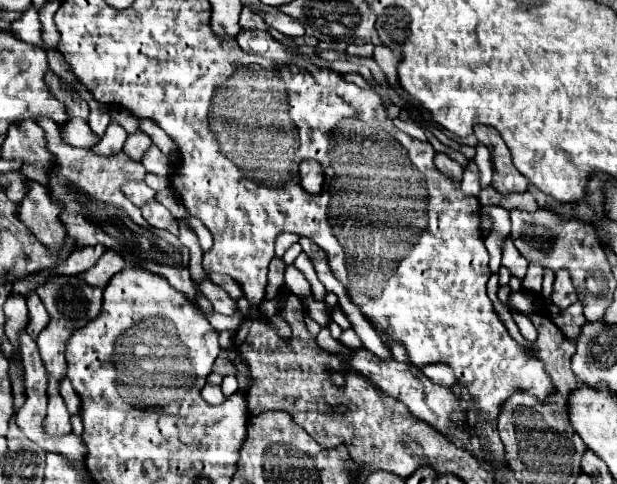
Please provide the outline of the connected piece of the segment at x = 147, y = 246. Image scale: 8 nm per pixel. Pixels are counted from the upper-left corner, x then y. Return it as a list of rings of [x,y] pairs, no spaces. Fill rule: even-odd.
[[[39,119],[37,123],[45,129],[49,151],[53,151],[53,157],[57,159],[49,191],[53,197],[65,203],[61,223],[67,227],[67,235],[73,235],[77,239],[77,249],[85,245],[105,245],[107,249],[115,249],[123,255],[127,265],[135,265],[139,269],[147,269],[165,277],[171,283],[171,287],[181,291],[189,299],[189,303],[197,307],[195,287],[189,277],[187,247],[183,247],[181,241],[169,231],[151,227],[143,219],[141,209],[129,203],[125,195],[121,195],[121,183],[127,179],[143,181],[147,173],[145,167],[139,161],[133,161],[123,151],[105,157],[87,149],[69,147],[67,143],[63,143],[59,127],[55,123],[49,123],[49,119]]]

